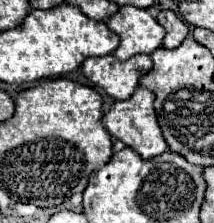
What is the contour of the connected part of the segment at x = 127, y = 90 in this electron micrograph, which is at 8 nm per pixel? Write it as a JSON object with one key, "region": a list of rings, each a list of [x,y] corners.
{"region":[[[106,55],[106,57],[100,57],[100,59],[92,57],[92,59],[86,59],[82,63],[82,73],[94,85],[104,89],[114,99],[128,99],[134,93],[134,89],[138,87],[138,77],[144,75],[146,71],[150,71],[150,69],[152,69],[152,59],[148,55],[134,55],[128,61],[118,61],[114,55]]]}

